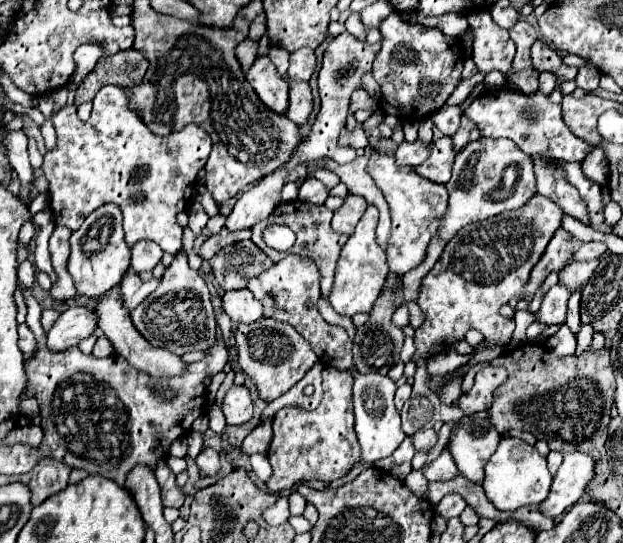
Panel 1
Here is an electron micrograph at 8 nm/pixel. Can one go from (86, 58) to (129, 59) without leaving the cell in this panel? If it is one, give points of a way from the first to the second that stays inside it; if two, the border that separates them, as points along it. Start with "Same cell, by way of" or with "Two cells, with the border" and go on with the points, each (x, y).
Two cells, with the border (77, 85), (80, 85), (86, 79), (86, 76), (96, 67), (96, 64), (101, 60), (101, 58)

